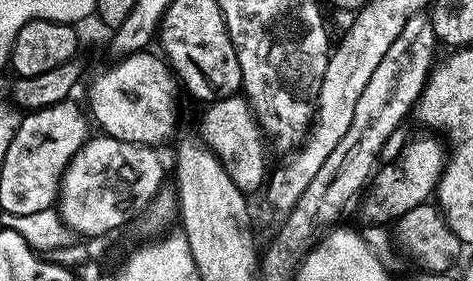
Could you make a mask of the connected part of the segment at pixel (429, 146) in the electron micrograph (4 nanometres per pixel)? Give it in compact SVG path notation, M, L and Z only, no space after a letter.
M436 138L412 140L402 148L399 161L381 165L375 171L370 188L376 198L368 202L368 214L376 222L399 220L410 208L418 208L437 193L446 167L446 148Z

